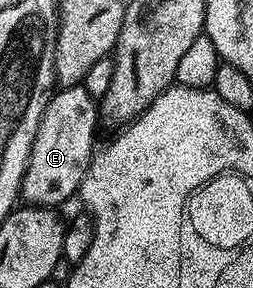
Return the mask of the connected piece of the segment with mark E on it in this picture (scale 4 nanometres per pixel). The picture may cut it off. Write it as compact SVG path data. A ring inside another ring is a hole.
M82 84L77 85L69 85L63 88L60 88L58 92L54 94L44 104L43 106L43 118L39 121L39 126L37 127L37 135L35 136L35 140L30 142L29 149L31 149L31 154L25 157L27 163L27 170L24 171L24 179L22 185L21 197L24 202L33 204L33 205L42 205L44 207L59 207L59 204L62 201L67 201L72 196L73 198L78 194L79 188L83 186L83 180L85 179L85 175L89 171L89 167L91 166L91 159L95 156L97 152L97 144L95 145L95 128L99 125L99 119L101 120L101 109L97 104L96 98L91 97L89 95L89 91L83 88Z

